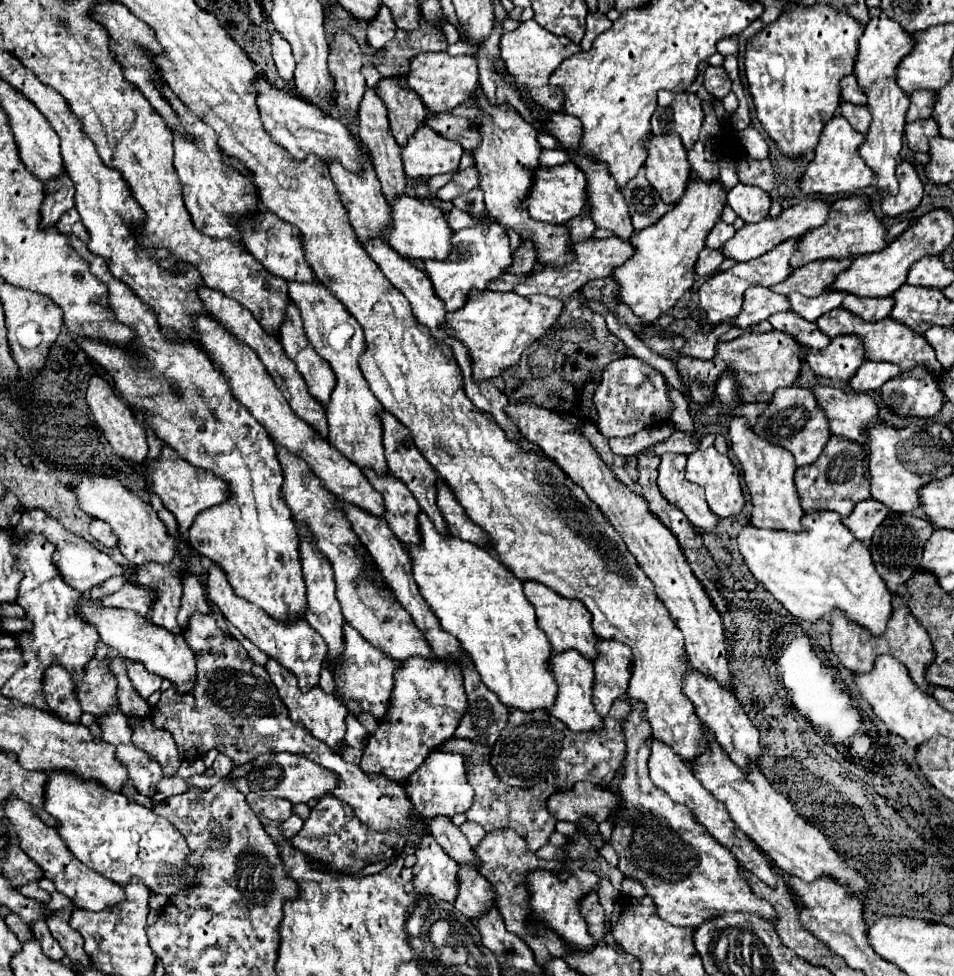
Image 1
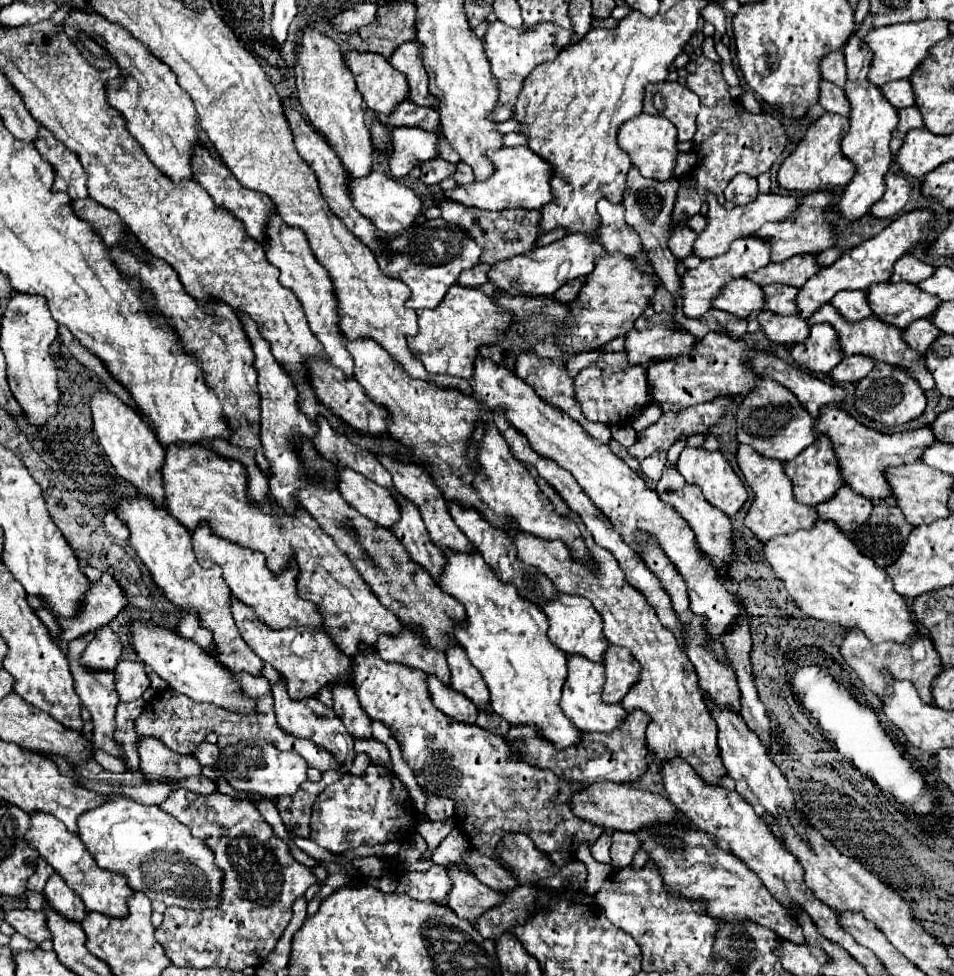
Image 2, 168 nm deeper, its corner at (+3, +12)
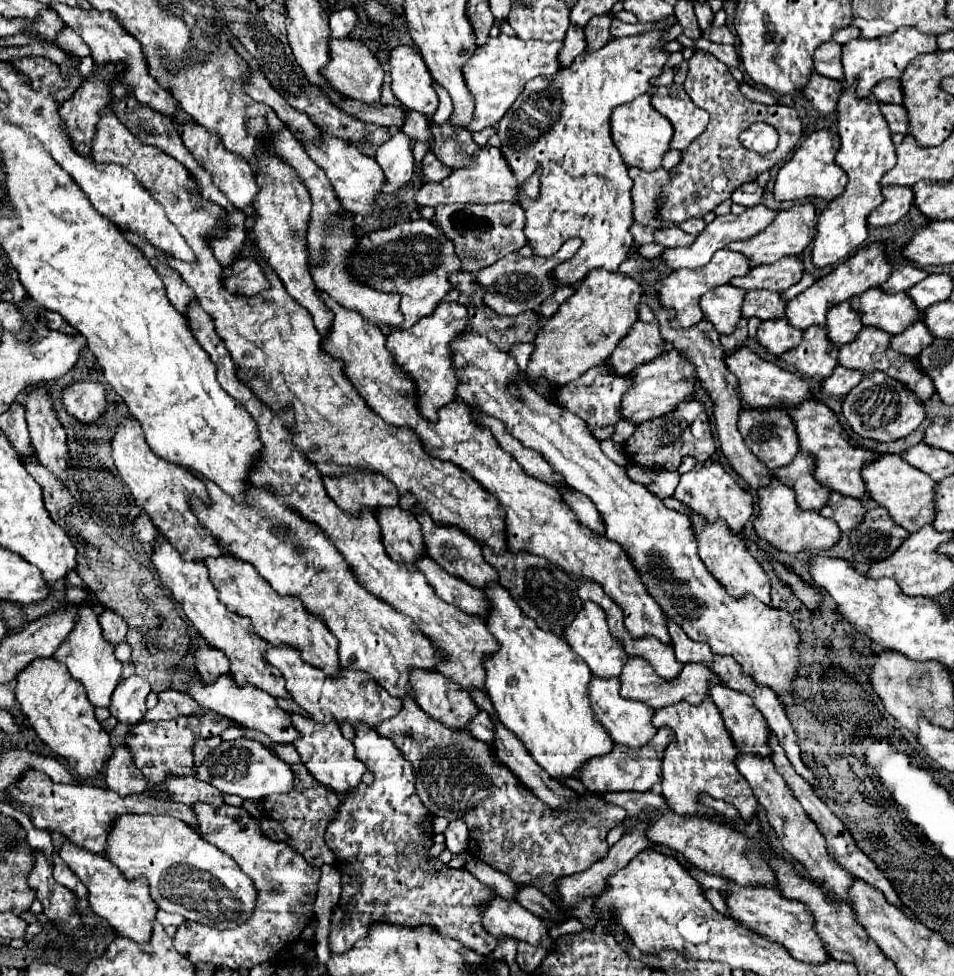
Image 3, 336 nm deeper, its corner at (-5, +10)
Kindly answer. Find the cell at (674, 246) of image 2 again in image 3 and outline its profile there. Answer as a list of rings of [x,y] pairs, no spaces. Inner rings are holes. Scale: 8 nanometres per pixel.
[[[665,226],[665,230],[655,230],[655,242],[663,248],[681,248],[691,246],[695,242],[695,236],[683,232],[679,226]]]

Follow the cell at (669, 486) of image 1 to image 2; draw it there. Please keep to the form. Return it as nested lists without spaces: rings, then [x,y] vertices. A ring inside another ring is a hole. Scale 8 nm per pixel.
[[[665,466],[665,472],[661,476],[661,480],[657,482],[655,486],[659,498],[667,504],[671,504],[673,508],[677,508],[681,512],[681,516],[691,524],[693,532],[695,532],[695,540],[699,544],[699,548],[715,562],[721,562],[721,564],[729,564],[733,558],[735,558],[735,552],[733,552],[733,526],[731,526],[731,520],[717,508],[709,506],[707,500],[703,498],[701,494],[701,488],[697,486],[689,486],[677,472],[677,468],[671,468],[671,466]]]

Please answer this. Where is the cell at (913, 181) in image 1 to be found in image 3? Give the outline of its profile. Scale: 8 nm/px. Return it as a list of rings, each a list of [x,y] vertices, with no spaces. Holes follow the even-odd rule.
[[[883,186],[885,202],[869,216],[871,226],[889,226],[903,218],[913,204],[913,190],[907,186]]]

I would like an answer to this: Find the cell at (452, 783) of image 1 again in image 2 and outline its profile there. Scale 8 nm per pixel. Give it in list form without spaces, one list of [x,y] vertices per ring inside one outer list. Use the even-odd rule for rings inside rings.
[[[427,796],[427,818],[429,820],[447,820],[455,816],[455,802],[451,798]]]

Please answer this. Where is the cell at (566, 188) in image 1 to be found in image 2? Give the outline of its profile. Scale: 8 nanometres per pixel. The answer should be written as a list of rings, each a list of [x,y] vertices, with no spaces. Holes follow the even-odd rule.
[[[527,146],[493,150],[493,152],[489,152],[489,160],[495,168],[493,176],[489,176],[489,180],[483,180],[483,182],[473,180],[473,184],[465,184],[465,186],[447,190],[447,192],[443,192],[445,198],[461,202],[465,206],[485,208],[485,210],[505,210],[505,208],[535,208],[535,210],[539,210],[553,198],[551,186],[549,186],[551,164],[541,160]]]

